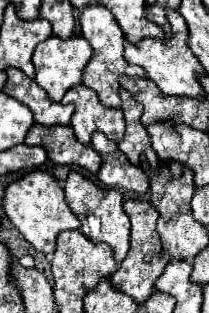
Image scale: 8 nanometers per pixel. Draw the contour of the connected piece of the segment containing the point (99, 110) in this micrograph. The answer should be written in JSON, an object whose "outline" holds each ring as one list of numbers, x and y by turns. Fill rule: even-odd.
{"outline":[[86,85,72,87,64,95,62,103,72,103,76,107,70,125,80,143,88,145,94,131,102,131,108,139,112,139,116,143,118,143,118,139,122,139,122,135,124,135,122,109,104,107,100,103,96,91,92,91,90,87,86,87]]}

